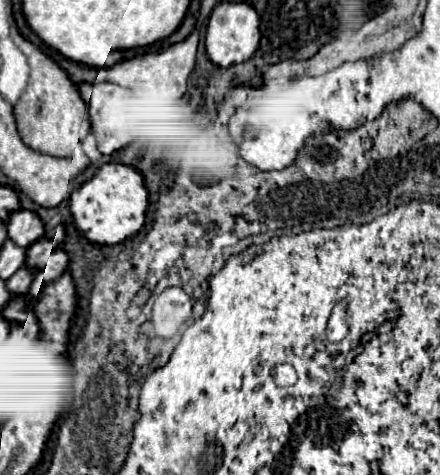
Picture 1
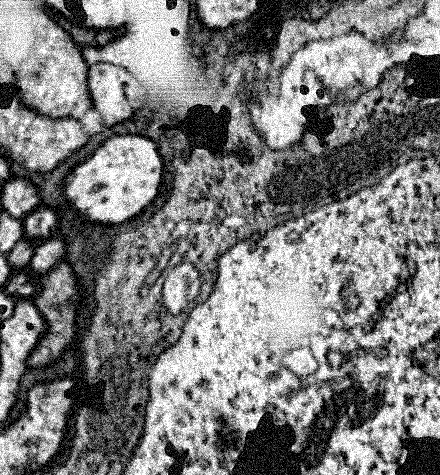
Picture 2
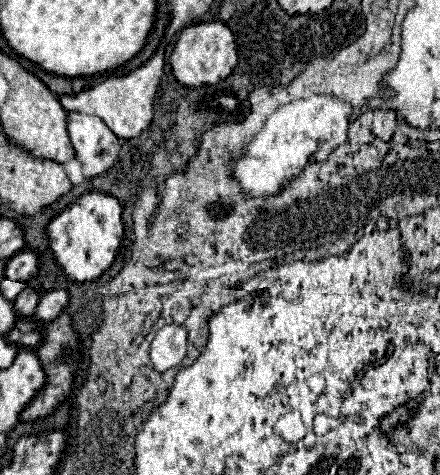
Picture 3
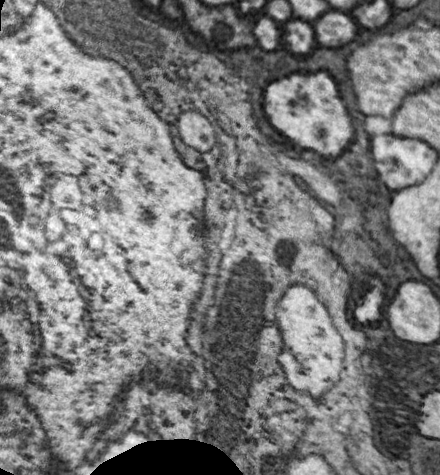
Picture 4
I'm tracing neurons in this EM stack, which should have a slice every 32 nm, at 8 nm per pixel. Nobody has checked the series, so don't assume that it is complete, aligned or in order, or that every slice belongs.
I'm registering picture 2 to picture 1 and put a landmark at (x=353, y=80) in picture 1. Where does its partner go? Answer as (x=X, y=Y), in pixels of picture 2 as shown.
(x=357, y=48)

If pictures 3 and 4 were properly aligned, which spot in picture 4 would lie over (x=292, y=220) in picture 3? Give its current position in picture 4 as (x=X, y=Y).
(x=248, y=305)

